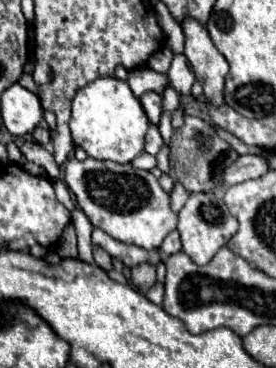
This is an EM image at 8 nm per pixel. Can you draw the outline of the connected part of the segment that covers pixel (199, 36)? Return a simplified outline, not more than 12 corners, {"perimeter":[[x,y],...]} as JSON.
{"perimeter":[[182,23],[184,55],[204,87],[206,103],[222,107],[228,63],[204,25]]}

